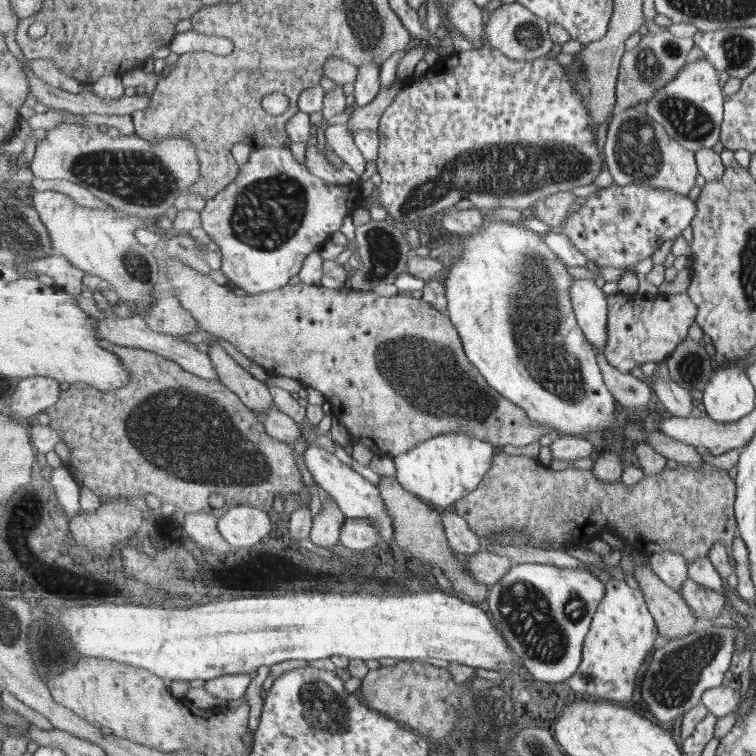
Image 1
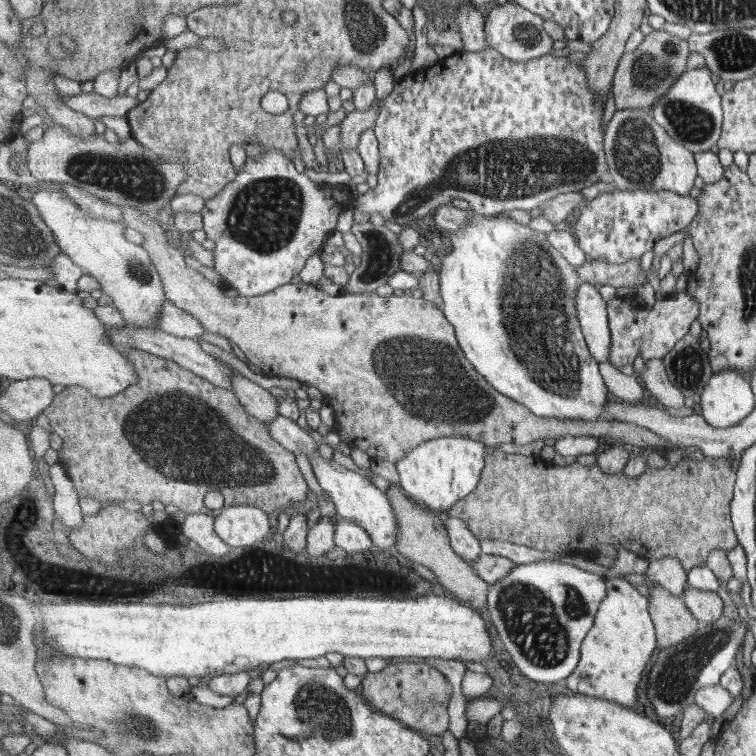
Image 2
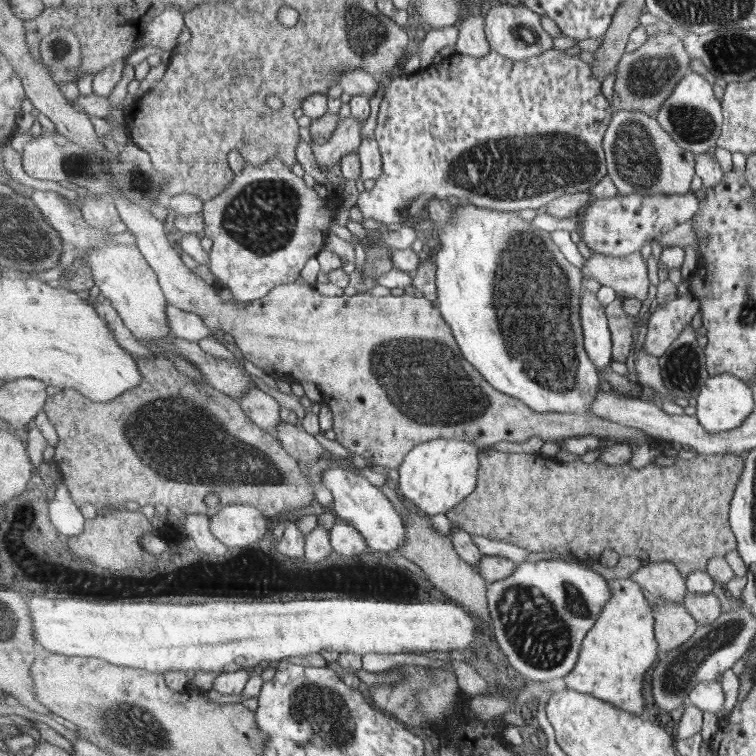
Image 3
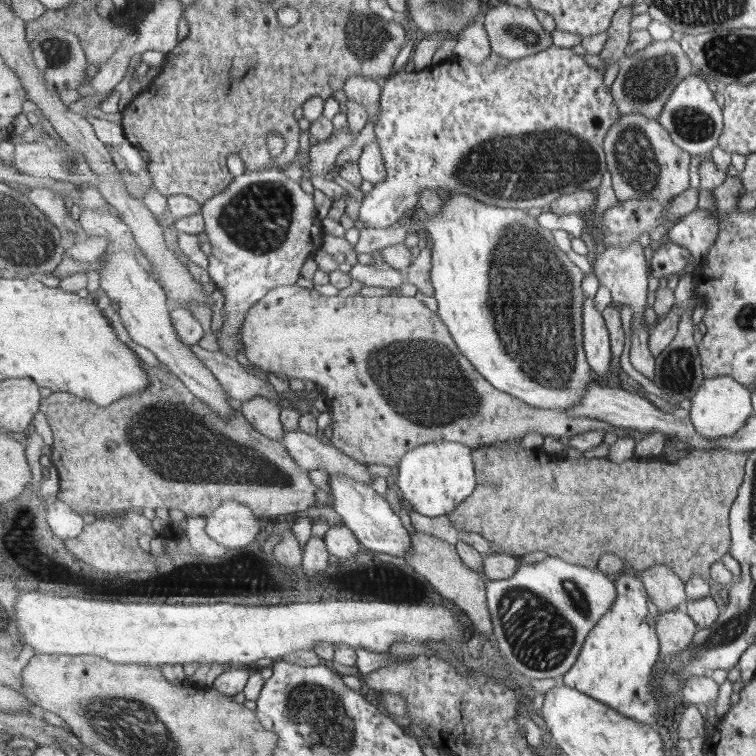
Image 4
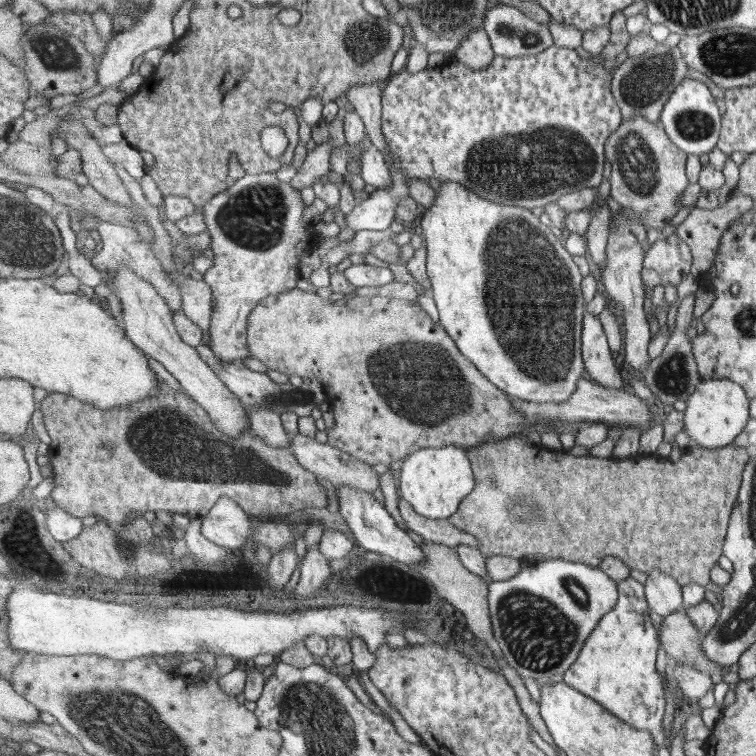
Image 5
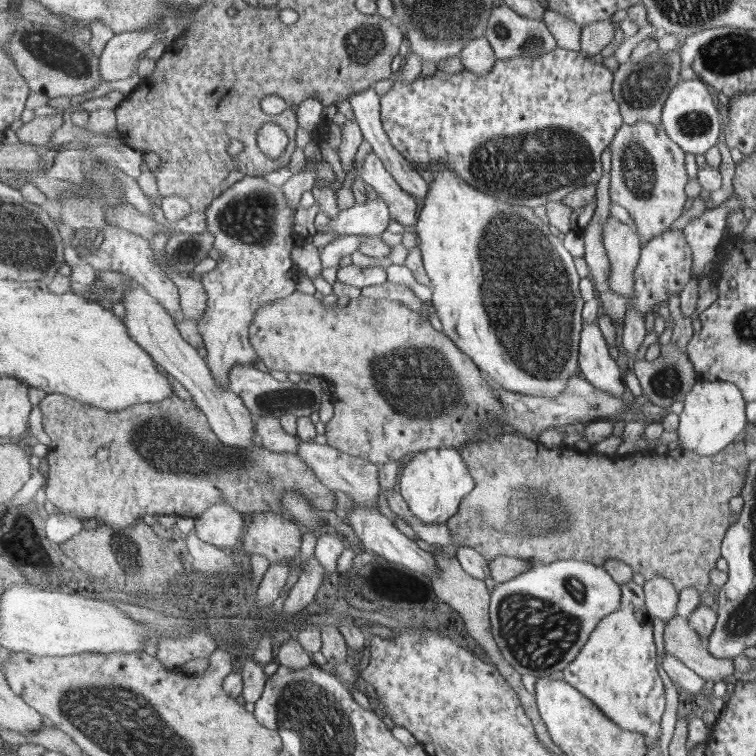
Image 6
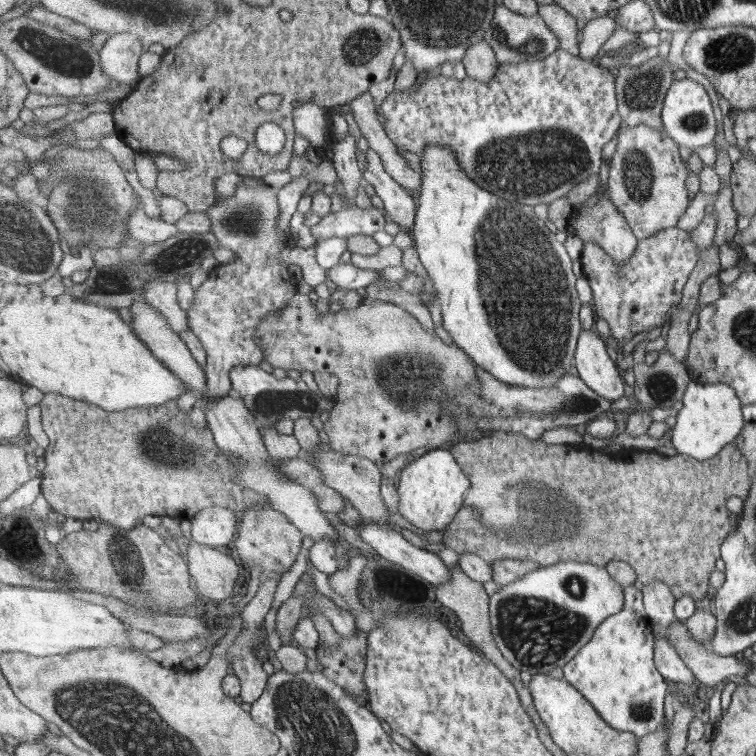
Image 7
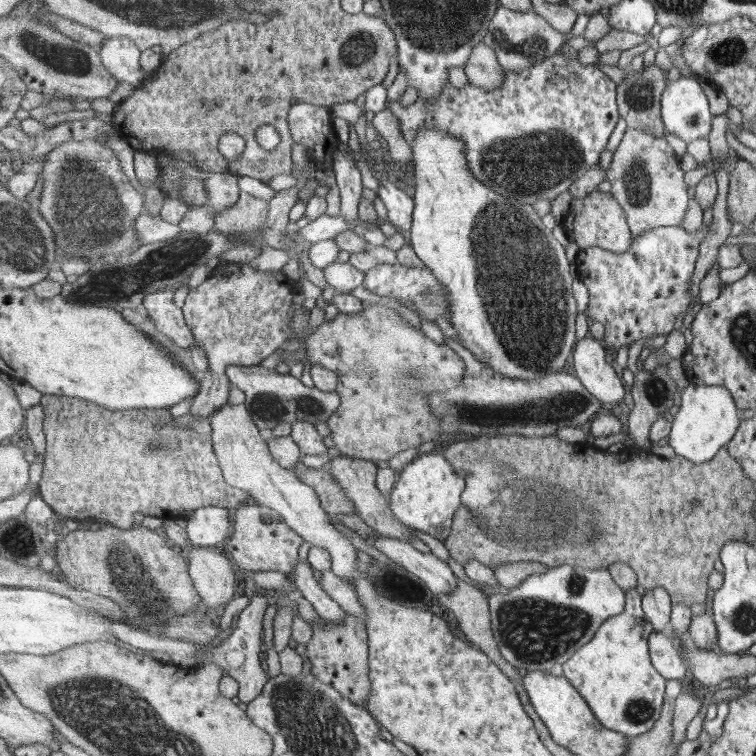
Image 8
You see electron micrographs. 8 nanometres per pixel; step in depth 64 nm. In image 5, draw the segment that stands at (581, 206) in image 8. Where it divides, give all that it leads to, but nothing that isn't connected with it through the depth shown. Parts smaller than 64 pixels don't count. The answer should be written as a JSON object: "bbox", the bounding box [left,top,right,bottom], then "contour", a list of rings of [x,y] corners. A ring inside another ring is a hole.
{"bbox":[600,226,653,372],"contour":[[[610,226],[607,238],[600,280],[606,294],[621,304],[626,329],[625,360],[640,372],[642,368],[648,368],[653,359],[650,355],[651,328],[645,314],[646,286],[642,273],[646,257],[644,244],[639,242],[639,238],[636,238],[629,228],[618,228],[618,226],[616,228]]]}

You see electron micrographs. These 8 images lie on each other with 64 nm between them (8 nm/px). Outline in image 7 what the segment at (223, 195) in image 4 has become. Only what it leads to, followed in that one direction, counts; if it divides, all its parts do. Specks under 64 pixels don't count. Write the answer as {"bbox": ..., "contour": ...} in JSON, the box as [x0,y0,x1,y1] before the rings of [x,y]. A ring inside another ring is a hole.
{"bbox":[187,180,298,402],"contour":[[[258,180],[258,182],[261,184],[260,188],[249,188],[247,184],[240,185],[239,188],[237,188],[237,192],[235,192],[233,198],[222,200],[220,203],[216,202],[208,210],[212,220],[212,232],[217,235],[220,246],[234,251],[236,253],[236,257],[228,263],[219,265],[215,275],[208,277],[202,282],[202,284],[195,291],[192,306],[187,310],[189,327],[193,330],[195,336],[202,340],[203,346],[208,354],[208,361],[205,368],[208,378],[208,390],[204,392],[204,398],[201,398],[203,402],[214,401],[215,399],[220,399],[233,394],[231,389],[231,380],[229,379],[229,372],[231,372],[235,366],[257,366],[258,364],[261,364],[263,360],[265,360],[266,352],[264,352],[264,348],[260,346],[258,342],[256,342],[257,332],[259,332],[259,326],[261,326],[260,322],[267,315],[270,315],[279,309],[285,308],[289,304],[291,298],[298,293],[296,287],[296,275],[289,270],[289,266],[287,264],[280,263],[278,261],[279,258],[277,257],[283,248],[283,244],[285,244],[285,237],[282,235],[282,232],[279,232],[279,235],[277,234],[277,218],[282,216],[282,206],[279,202],[278,191],[273,188],[269,188],[269,186],[263,185],[260,180]]]}

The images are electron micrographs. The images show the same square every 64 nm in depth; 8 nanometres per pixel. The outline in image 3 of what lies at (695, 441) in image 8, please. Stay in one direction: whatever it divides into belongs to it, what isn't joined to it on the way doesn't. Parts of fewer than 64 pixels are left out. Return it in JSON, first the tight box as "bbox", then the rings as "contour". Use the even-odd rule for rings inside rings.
{"bbox":[693,373,754,433],"contour":[[[725,373],[708,378],[697,396],[697,406],[693,412],[709,432],[720,433],[738,427],[754,409],[753,390],[749,384],[739,380],[734,374]]]}

